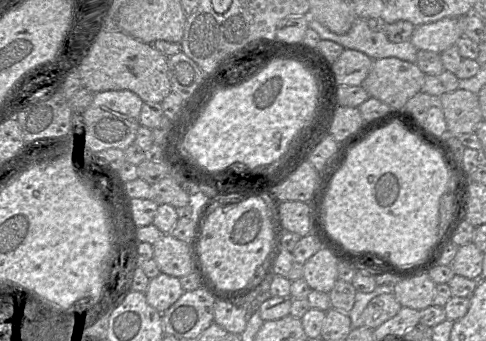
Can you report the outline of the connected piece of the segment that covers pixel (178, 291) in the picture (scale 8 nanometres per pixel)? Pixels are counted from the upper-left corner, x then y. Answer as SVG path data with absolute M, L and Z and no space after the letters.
M165 273L151 278L145 291L149 305L160 313L168 309L184 293L179 278Z

